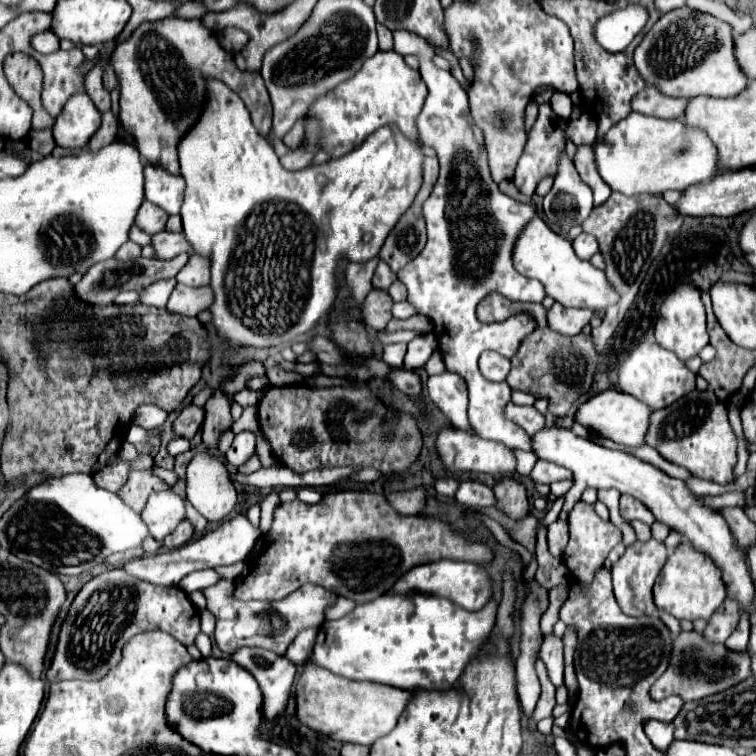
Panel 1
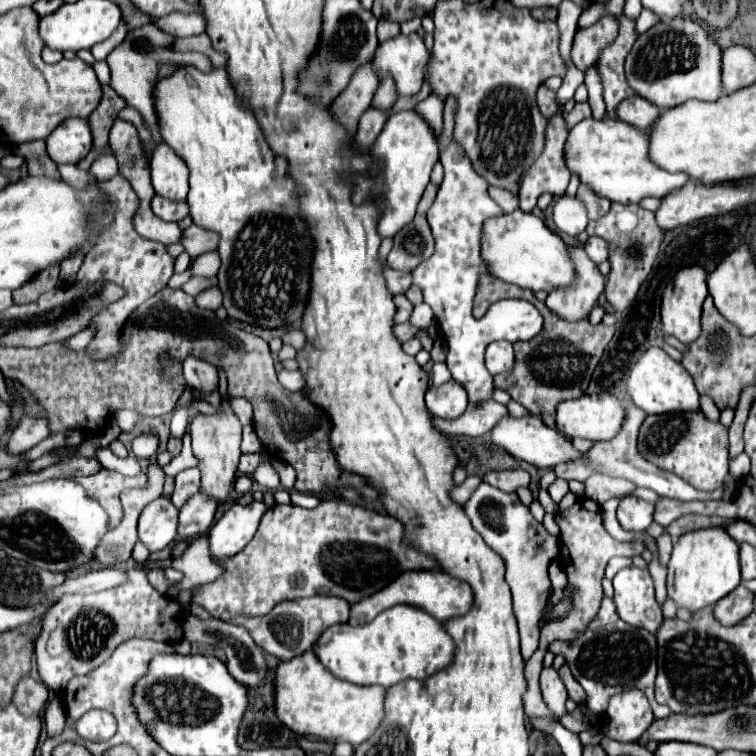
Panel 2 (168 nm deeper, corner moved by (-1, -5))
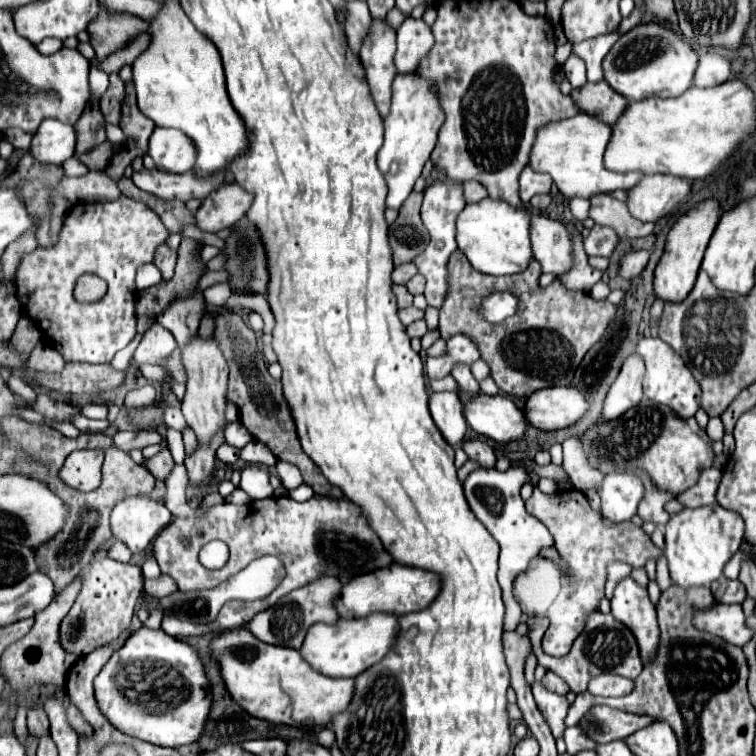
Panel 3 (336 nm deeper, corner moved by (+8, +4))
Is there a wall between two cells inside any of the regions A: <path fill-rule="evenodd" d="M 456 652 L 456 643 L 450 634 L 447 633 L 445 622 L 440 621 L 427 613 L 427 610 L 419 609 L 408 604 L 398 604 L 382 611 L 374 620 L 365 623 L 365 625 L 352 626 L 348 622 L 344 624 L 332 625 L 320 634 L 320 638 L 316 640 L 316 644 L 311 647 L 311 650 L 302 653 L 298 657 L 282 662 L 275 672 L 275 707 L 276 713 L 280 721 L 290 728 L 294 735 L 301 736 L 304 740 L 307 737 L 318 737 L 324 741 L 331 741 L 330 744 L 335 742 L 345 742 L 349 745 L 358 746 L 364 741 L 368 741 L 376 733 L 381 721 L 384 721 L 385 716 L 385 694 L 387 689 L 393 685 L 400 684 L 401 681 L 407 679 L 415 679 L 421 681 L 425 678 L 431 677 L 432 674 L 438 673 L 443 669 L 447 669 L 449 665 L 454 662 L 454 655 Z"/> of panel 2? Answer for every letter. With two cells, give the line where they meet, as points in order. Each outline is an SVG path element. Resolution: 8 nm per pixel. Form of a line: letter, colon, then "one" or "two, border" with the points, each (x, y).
A: two, border (310, 650), (340, 679), (363, 685), (379, 684), (386, 690)

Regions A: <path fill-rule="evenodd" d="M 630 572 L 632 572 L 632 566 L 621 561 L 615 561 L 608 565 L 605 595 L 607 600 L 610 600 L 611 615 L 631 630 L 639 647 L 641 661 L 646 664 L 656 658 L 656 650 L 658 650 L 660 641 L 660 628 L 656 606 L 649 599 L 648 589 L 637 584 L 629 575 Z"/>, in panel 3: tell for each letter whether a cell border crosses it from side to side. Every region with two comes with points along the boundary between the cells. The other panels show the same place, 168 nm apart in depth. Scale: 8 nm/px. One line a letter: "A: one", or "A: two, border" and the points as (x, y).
A: two, border (629, 576), (627, 575), (616, 584), (610, 601)

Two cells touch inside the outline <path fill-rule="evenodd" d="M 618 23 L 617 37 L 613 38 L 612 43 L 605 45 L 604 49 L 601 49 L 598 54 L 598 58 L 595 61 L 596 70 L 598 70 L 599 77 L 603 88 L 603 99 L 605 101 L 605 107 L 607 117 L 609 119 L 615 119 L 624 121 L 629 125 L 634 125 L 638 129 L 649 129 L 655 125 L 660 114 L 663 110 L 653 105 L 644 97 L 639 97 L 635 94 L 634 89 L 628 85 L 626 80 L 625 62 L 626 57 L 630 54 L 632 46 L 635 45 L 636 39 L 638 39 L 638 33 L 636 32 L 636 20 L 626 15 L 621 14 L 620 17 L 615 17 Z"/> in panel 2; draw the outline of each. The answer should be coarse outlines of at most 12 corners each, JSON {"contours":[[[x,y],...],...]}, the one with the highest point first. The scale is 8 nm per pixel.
{"contours":[[[615,19],[617,37],[599,51],[595,67],[607,117],[635,94],[625,62],[638,39],[637,19]],[[638,94],[616,109],[619,121],[638,129],[655,125],[663,110]]]}

